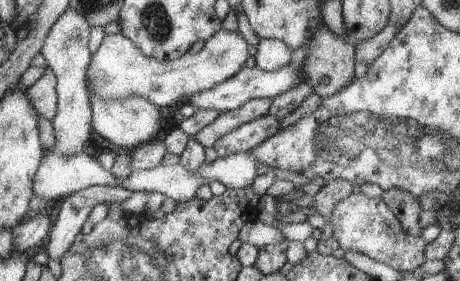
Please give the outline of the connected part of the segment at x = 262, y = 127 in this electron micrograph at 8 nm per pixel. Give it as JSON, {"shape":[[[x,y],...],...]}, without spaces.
{"shape":[[[270,114],[261,116],[252,122],[236,127],[224,134],[212,144],[218,157],[225,157],[238,152],[248,152],[262,144],[266,138],[274,136],[280,129],[281,120]]]}

